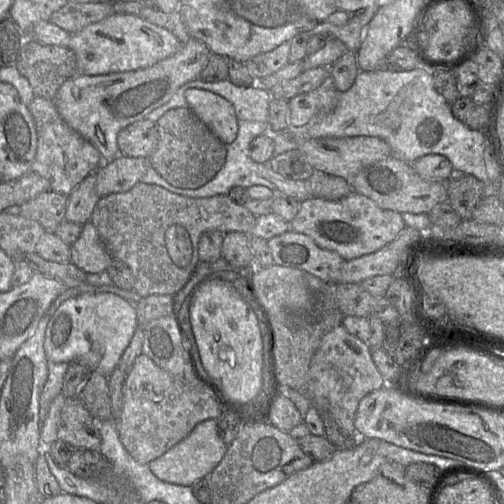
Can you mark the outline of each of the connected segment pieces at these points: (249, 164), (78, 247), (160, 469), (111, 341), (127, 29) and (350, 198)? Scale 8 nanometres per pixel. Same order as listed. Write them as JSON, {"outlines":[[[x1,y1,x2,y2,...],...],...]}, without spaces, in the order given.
{"outlines":[[[238,120,238,133,236,139,229,145,226,145,227,154,223,167,217,172,215,177,204,186,198,189,181,189,172,186,167,182,152,165,149,166,140,181,147,184,155,184,161,186,168,191,190,198,206,198,216,195,228,195,230,190,235,186,249,188,255,185,268,187,271,190,276,190,276,186,269,180,261,177,258,174,258,163,252,160,249,154,249,147,251,142,258,136,269,133,269,125,264,122]],[[90,221,83,224,79,238,71,245,70,262,85,273,94,274,107,270,111,260,96,228]],[[207,419,197,424,185,439,151,461,149,468,162,481,191,487,196,481,208,477,222,460,227,447,218,433,217,420]],[[84,293,61,303,51,316,44,339,48,362,78,362,108,377,118,365,138,326,135,304,113,293]],[[113,13,70,34,69,48,76,55,78,74,84,75,104,75,148,68,172,56,182,46,167,29,130,14]],[[352,191,339,200,312,197,302,202,289,227,311,237,321,248,337,252,344,260,351,260,381,249,394,240,406,224,400,212,382,209,370,198]]]}

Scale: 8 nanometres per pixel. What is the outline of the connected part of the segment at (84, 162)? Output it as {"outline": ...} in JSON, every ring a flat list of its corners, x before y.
{"outline":[[34,97,27,107,34,119,37,133,37,150,32,172,50,181,50,191,68,196,85,177,95,172,104,160,97,148,67,125,53,100]]}

